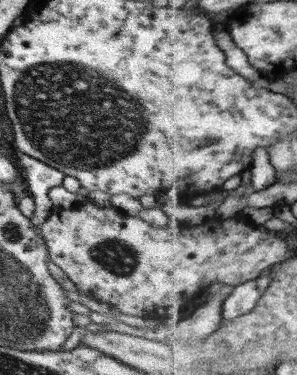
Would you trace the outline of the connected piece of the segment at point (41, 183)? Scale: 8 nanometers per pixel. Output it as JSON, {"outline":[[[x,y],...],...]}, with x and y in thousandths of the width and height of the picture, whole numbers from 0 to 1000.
{"outline":[[[61,403],[61,432],[81,448],[88,485],[118,539],[114,576],[101,581],[104,600],[135,621],[145,592],[182,557],[175,536],[162,523],[172,501],[209,496],[212,475],[222,469],[202,453],[158,443],[148,432],[108,421],[108,416]]]}

